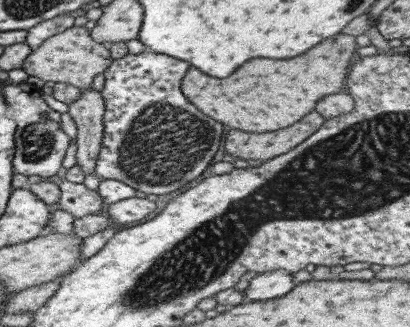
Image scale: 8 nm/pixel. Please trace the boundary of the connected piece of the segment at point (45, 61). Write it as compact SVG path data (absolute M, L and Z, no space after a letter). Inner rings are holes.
M73 25L64 29L62 33L56 33L48 39L44 39L43 43L30 51L30 55L22 61L20 68L32 77L40 77L44 82L66 83L80 89L90 88L94 75L104 73L112 60L106 45L92 40L84 26Z

